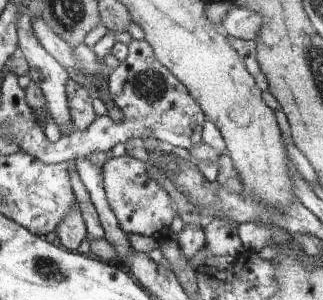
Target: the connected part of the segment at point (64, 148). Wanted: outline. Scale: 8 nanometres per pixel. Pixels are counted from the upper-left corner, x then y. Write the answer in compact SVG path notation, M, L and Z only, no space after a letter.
M134 39L128 46L130 50L127 59L120 62L108 77L110 93L115 105L121 108L123 119L115 121L108 114L104 114L85 131L75 129L71 135L61 135L57 142L49 141L43 128L35 125L19 142L21 149L44 163L58 164L91 157L95 153L107 153L117 143L127 143L131 138L144 140L154 137L166 147L182 147L189 151L202 144L203 123L207 117L203 108L195 102L189 88L157 59L154 49L146 39Z

